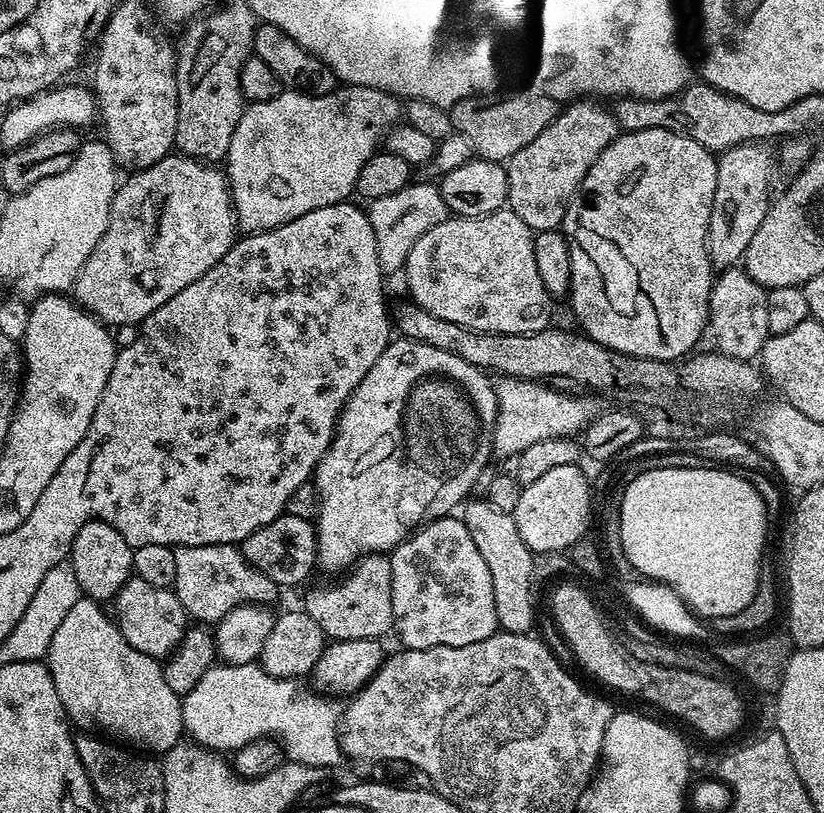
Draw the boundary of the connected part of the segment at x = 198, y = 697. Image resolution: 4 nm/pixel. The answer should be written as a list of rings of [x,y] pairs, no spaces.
[[[217,663],[210,670],[206,670],[206,674],[202,674],[202,679],[198,681],[198,686],[194,686],[194,690],[182,697],[185,733],[200,747],[211,748],[221,754],[231,753],[255,740],[271,738],[279,743],[288,760],[331,770],[342,760],[338,735],[341,709],[338,706],[336,709],[335,699],[324,694],[308,696],[309,689],[299,688],[298,685],[296,680],[283,680],[266,674],[266,670],[261,668],[259,663]]]

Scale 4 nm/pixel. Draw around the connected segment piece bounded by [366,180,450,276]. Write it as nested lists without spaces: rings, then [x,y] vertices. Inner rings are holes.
[[[420,180],[409,183],[396,194],[369,201],[366,211],[374,229],[378,247],[380,268],[385,275],[396,275],[403,269],[405,260],[413,248],[414,242],[426,232],[449,217],[448,207],[441,196],[439,187],[432,182]]]

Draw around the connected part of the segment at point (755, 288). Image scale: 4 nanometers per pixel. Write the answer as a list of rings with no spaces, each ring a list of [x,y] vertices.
[[[743,267],[723,269],[713,279],[708,303],[708,328],[716,339],[715,347],[721,356],[755,361],[762,346],[768,341],[770,325],[766,315],[767,291],[754,278],[750,278]]]

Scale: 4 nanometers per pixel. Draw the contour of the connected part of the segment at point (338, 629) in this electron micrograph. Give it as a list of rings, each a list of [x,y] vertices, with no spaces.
[[[371,554],[369,556],[361,556],[351,568],[347,569],[339,577],[337,584],[316,584],[304,596],[304,604],[302,604],[303,611],[310,614],[310,618],[314,618],[314,622],[318,622],[318,626],[322,626],[325,637],[329,641],[335,642],[337,640],[380,640],[384,638],[387,632],[393,631],[394,625],[392,622],[392,615],[394,614],[394,606],[392,605],[392,562],[387,555]]]

